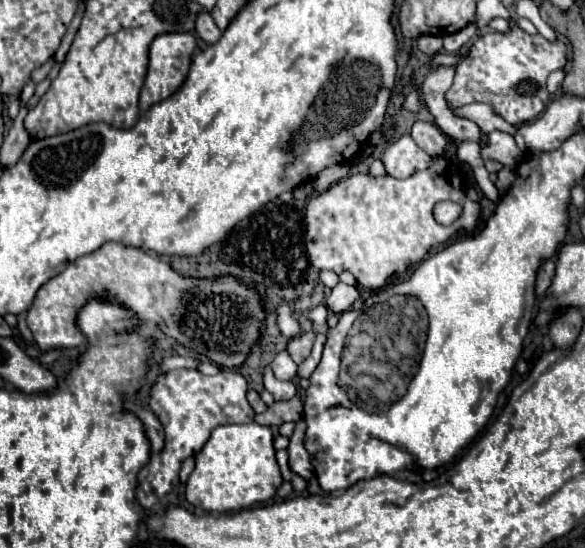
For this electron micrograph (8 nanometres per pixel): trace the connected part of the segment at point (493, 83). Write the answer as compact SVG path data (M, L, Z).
M512 25L508 33L486 33L472 43L468 55L456 65L456 77L446 91L450 107L464 107L470 103L486 103L512 125L534 121L550 101L546 79L552 71L564 69L568 63L568 49L562 39L548 41L540 33L524 33Z

